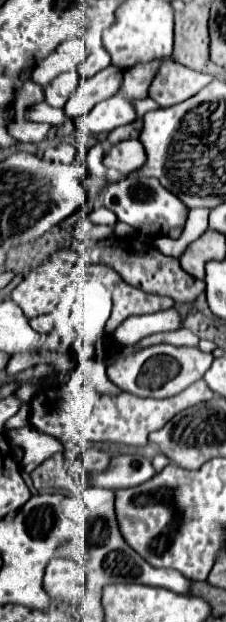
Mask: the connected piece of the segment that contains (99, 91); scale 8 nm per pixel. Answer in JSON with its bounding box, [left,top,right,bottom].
[65,65,121,119]

